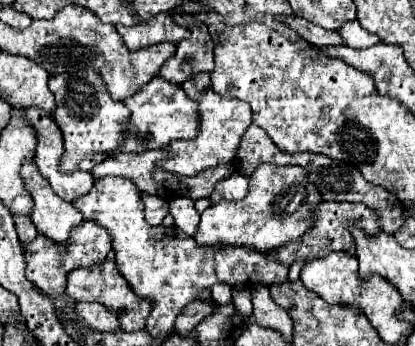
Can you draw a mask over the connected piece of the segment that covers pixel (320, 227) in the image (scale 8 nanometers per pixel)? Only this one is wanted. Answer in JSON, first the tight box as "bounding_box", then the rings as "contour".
{"bounding_box":[282,201,380,265],"contour":[[[322,201],[316,205],[314,209],[314,215],[316,215],[316,223],[310,231],[306,231],[300,239],[292,241],[292,243],[286,243],[282,249],[282,263],[284,265],[292,265],[298,257],[304,257],[304,259],[316,259],[316,257],[324,257],[332,251],[346,251],[346,253],[356,253],[356,247],[354,247],[354,239],[352,239],[352,233],[350,233],[350,225],[356,223],[362,231],[366,233],[378,233],[380,227],[378,227],[378,221],[376,221],[376,211],[368,211],[368,207],[364,205],[358,205],[358,203],[328,203],[328,201]]]}

